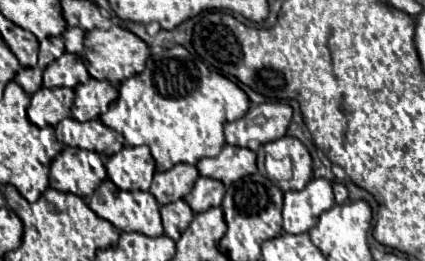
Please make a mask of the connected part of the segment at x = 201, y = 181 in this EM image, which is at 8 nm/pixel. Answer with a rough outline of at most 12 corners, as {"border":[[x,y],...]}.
{"border":[[198,177],[184,201],[194,213],[220,207],[224,185]]}

